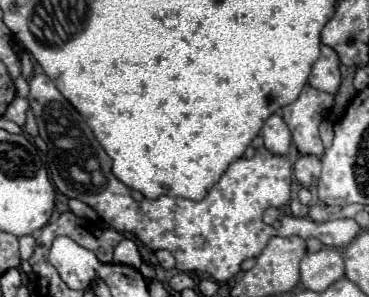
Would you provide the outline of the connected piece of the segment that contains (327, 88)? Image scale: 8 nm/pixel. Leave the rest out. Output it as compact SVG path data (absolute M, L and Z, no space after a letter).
M322 44L322 56L320 60L312 66L312 74L308 78L308 84L316 90L328 92L328 94L336 94L340 88L342 76L340 76L340 58L338 54Z

